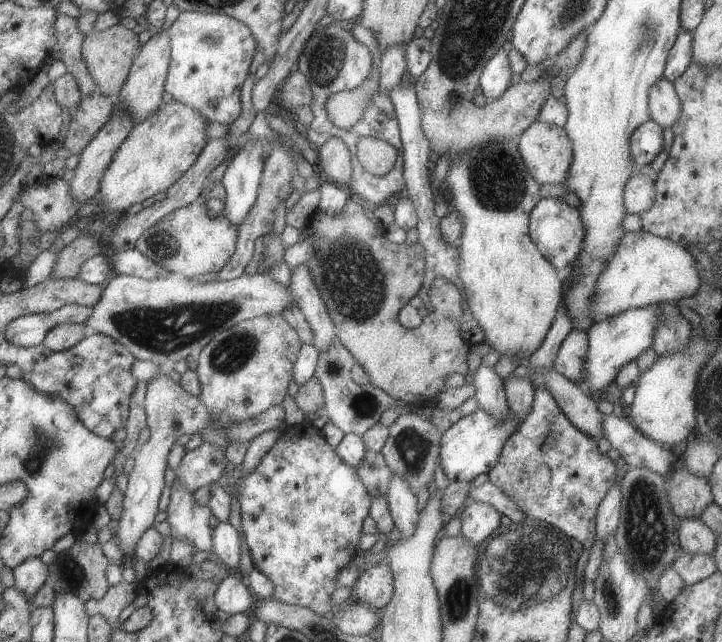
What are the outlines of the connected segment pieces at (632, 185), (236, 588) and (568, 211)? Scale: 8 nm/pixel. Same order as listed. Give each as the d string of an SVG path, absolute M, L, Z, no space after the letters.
M634 171L624 186L623 202L626 212L640 215L653 204L654 198L652 175L645 176Z
M231 575L218 582L213 598L218 610L222 610L229 615L250 612L254 606L251 603L253 598L245 584L239 578Z
M562 197L557 200L541 198L531 209L528 220L530 239L538 248L539 254L547 262L550 262L559 273L567 270L577 258L584 235L582 224L577 218L575 209L572 206L573 203L567 197Z

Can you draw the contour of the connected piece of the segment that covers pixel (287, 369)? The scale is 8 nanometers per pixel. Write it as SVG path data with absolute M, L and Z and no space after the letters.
M281 315L258 316L215 332L195 357L197 362L195 372L200 384L200 393L197 398L210 412L210 424L199 432L202 440L225 447L229 443L222 434L222 428L225 425L231 421L247 420L253 415L266 411L269 407L283 405L282 400L285 398L287 386L292 381L292 366L301 345L295 329L291 328Z

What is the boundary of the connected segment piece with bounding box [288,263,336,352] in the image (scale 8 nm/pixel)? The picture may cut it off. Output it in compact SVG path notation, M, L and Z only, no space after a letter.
M306 263L298 264L290 270L290 280L288 288L293 297L294 304L301 310L303 316L308 322L309 328L312 330L312 344L319 352L328 349L331 339L335 337L336 328L333 321L329 318L327 307L315 286L313 277Z

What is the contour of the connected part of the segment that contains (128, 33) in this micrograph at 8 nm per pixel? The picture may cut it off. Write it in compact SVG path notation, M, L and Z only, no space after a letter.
M115 23L102 31L93 30L84 36L81 52L87 70L98 86L99 92L107 96L114 105L118 102L120 88L127 78L133 58L139 49L140 44L137 41L137 35L120 23Z

